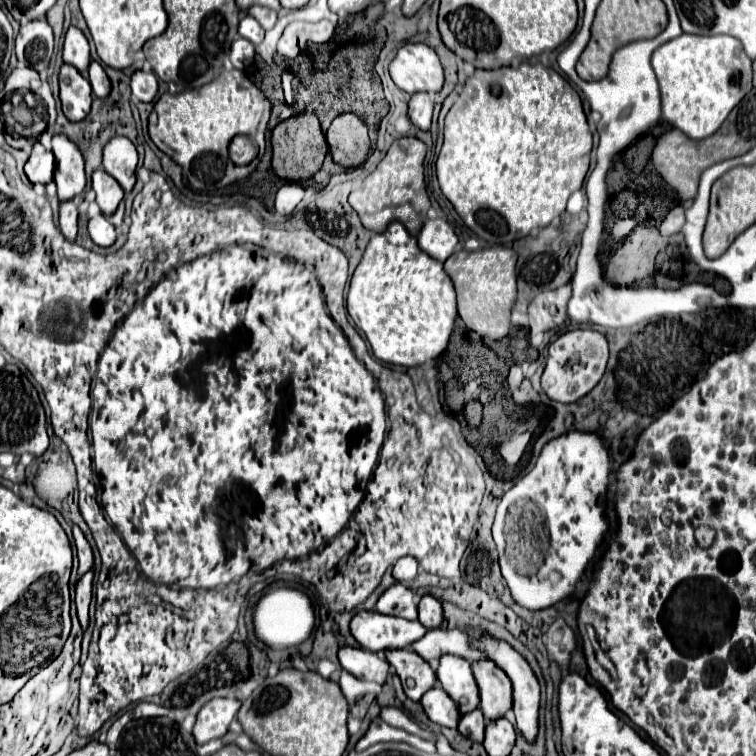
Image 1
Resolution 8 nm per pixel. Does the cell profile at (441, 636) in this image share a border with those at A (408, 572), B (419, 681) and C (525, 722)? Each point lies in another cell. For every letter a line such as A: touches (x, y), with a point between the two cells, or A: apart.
A: apart
B: touches (423, 658)
C: touches (478, 647)

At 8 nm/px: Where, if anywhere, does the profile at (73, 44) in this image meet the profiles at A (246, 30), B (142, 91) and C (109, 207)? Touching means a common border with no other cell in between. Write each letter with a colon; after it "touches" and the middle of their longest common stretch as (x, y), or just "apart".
A: apart
B: apart
C: apart

